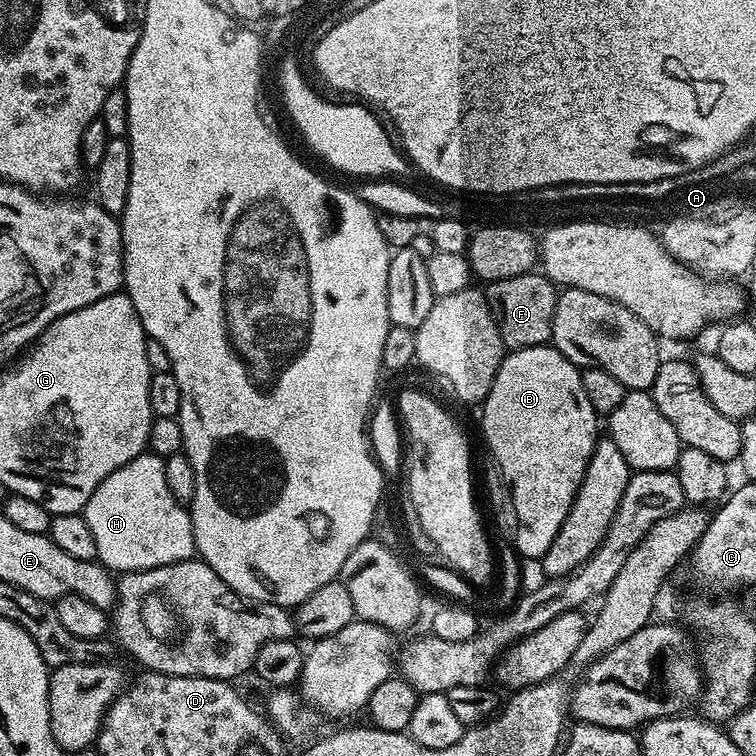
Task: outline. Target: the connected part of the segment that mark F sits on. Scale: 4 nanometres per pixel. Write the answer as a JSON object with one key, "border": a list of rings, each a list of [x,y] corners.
{"border":[[[536,270],[523,272],[514,278],[493,280],[487,285],[488,308],[492,311],[505,349],[533,348],[551,341],[557,295],[557,285]]]}

